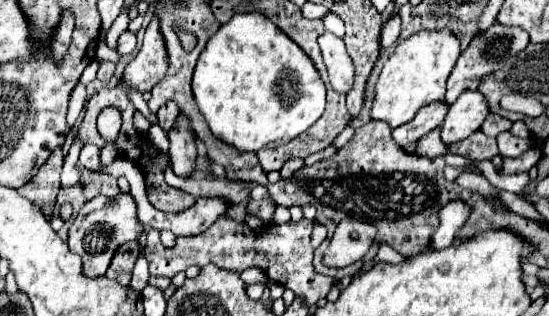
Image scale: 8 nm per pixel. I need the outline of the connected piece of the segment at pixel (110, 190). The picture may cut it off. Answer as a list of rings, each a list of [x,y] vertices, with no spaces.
[[[81,170],[81,182],[85,186],[87,200],[91,200],[99,194],[113,198],[119,192],[117,180],[111,174],[89,174],[87,170]]]

